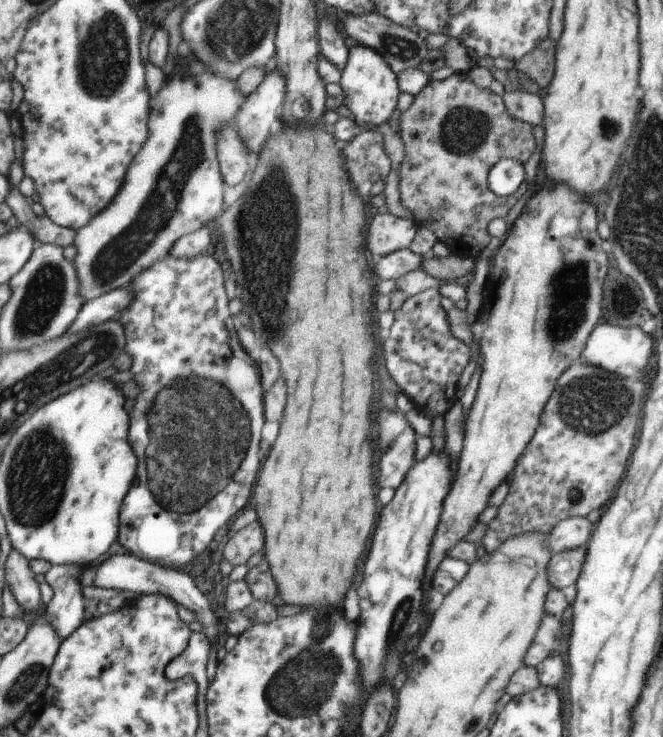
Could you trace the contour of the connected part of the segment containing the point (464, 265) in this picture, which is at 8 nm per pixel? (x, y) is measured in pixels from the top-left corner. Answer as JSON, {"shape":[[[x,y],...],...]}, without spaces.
{"shape":[[[451,252],[451,256],[447,258],[425,256],[421,270],[425,270],[429,276],[433,276],[439,282],[447,282],[471,274],[475,270],[475,260],[471,256],[459,256],[455,252]]]}

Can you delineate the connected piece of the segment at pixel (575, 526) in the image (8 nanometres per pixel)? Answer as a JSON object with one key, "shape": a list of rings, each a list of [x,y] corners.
{"shape":[[[575,516],[575,518],[563,520],[551,532],[547,532],[549,534],[551,552],[559,554],[559,552],[579,550],[581,546],[585,546],[589,542],[593,528],[595,528],[595,524],[591,524],[583,516]]]}

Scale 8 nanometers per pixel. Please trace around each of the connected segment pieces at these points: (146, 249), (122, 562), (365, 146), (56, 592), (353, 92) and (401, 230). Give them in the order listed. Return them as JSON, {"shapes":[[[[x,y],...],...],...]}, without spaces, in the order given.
{"shapes":[[[[191,60],[189,62],[189,70],[187,72],[175,72],[171,78],[167,78],[167,84],[165,88],[161,88],[161,92],[157,96],[153,96],[151,100],[151,114],[149,114],[149,140],[145,142],[145,146],[141,148],[141,152],[137,154],[131,170],[129,170],[129,176],[125,178],[125,186],[121,188],[121,194],[115,196],[113,204],[109,204],[109,208],[105,208],[99,216],[93,218],[93,222],[83,230],[83,232],[77,232],[77,242],[75,242],[75,248],[77,248],[77,256],[73,260],[73,264],[77,266],[77,272],[79,272],[79,282],[81,282],[81,296],[87,300],[87,302],[93,302],[113,290],[119,290],[119,288],[125,288],[125,286],[131,286],[141,274],[145,274],[147,270],[151,270],[159,260],[165,260],[171,250],[175,248],[175,242],[179,242],[181,238],[189,236],[189,234],[195,234],[199,232],[205,224],[209,224],[211,220],[215,220],[223,208],[221,208],[221,200],[223,200],[223,182],[221,182],[221,176],[219,176],[219,168],[217,168],[217,148],[219,148],[219,142],[217,142],[217,134],[227,126],[227,128],[235,128],[235,118],[237,118],[237,112],[241,110],[241,106],[247,102],[247,96],[239,90],[239,84],[235,80],[229,80],[229,78],[221,78],[217,72],[211,72],[209,66],[203,62],[203,60]]],[[[117,548],[113,554],[109,554],[105,560],[99,562],[93,584],[99,588],[115,588],[119,592],[135,592],[139,596],[167,596],[167,598],[175,600],[177,604],[181,604],[183,608],[189,608],[197,616],[195,622],[203,624],[203,632],[209,636],[211,646],[219,648],[217,646],[217,618],[213,616],[211,600],[201,590],[197,590],[195,578],[191,578],[187,572],[165,568],[165,566],[159,566],[153,562],[149,564],[147,560],[141,560],[141,556],[129,554],[129,552],[123,552]]],[[[357,132],[355,138],[345,146],[345,160],[349,160],[349,172],[353,172],[353,182],[377,182],[385,180],[389,174],[389,158],[383,152],[383,134],[381,132]]],[[[65,564],[53,566],[45,576],[45,582],[53,590],[53,598],[45,608],[45,616],[49,618],[51,626],[59,630],[63,640],[73,636],[85,622],[85,604],[81,574],[87,570],[79,564]]],[[[359,44],[349,48],[347,62],[341,66],[339,84],[343,90],[343,98],[345,98],[343,104],[351,112],[351,118],[355,120],[357,126],[371,124],[371,126],[379,128],[383,122],[387,122],[387,118],[395,110],[395,102],[397,102],[397,94],[399,94],[397,80],[395,80],[391,66],[385,62],[385,58],[375,48],[359,46]]],[[[375,214],[369,224],[369,252],[373,258],[407,250],[417,226],[413,220],[395,218],[391,214]]]]}

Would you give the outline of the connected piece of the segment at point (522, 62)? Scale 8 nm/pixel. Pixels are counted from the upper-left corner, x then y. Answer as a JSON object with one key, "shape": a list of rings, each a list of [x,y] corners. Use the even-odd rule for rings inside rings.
{"shape":[[[545,38],[541,44],[537,44],[531,52],[527,52],[523,58],[519,58],[513,68],[527,74],[533,82],[537,82],[539,90],[547,88],[555,74],[555,42],[551,38]]]}

